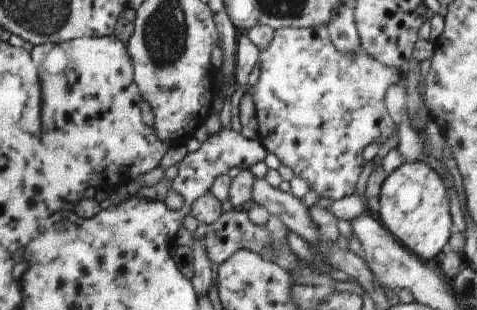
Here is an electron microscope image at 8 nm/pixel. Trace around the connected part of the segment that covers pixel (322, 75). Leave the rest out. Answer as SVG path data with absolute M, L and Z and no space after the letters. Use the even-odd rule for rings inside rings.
M327 26L315 28L305 27L302 29L295 29L293 27L278 28L277 30L274 30L273 39L267 50L260 52L259 59L261 61L260 79L257 84L248 88L249 94L252 95L255 116L257 118L257 140L259 140L268 153L275 154L275 156L279 158L281 165L289 167L294 172L295 177L306 180L310 186L310 190L315 191L319 197L329 198L329 200L335 201L340 198L345 198L345 196L351 196L351 194L355 192L357 178L359 178L359 174L361 174L365 164L362 156L365 147L369 146L369 144L373 144L373 142L382 145L396 133L394 120L387 112L383 99L387 88L389 88L391 84L397 84L404 71L381 64L377 59L374 59L363 51L362 48L359 53L344 55L337 52L329 38Z

